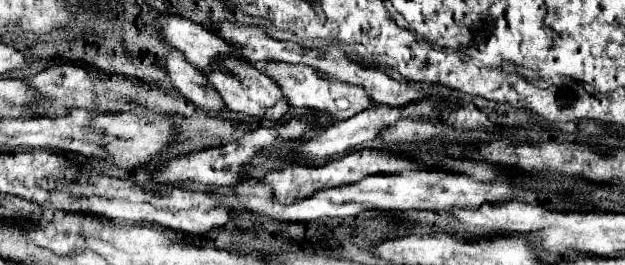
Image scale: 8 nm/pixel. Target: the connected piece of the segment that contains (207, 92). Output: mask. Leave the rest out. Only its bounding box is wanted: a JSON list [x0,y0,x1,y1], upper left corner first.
[169,50,225,110]

